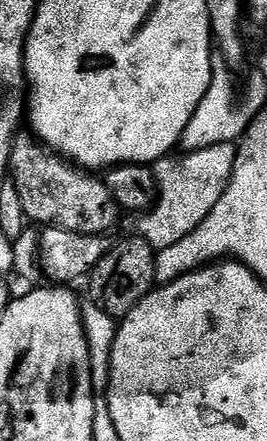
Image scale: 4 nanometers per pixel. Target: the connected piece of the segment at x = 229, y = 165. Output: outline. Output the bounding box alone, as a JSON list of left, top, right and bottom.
[140,144,237,250]

